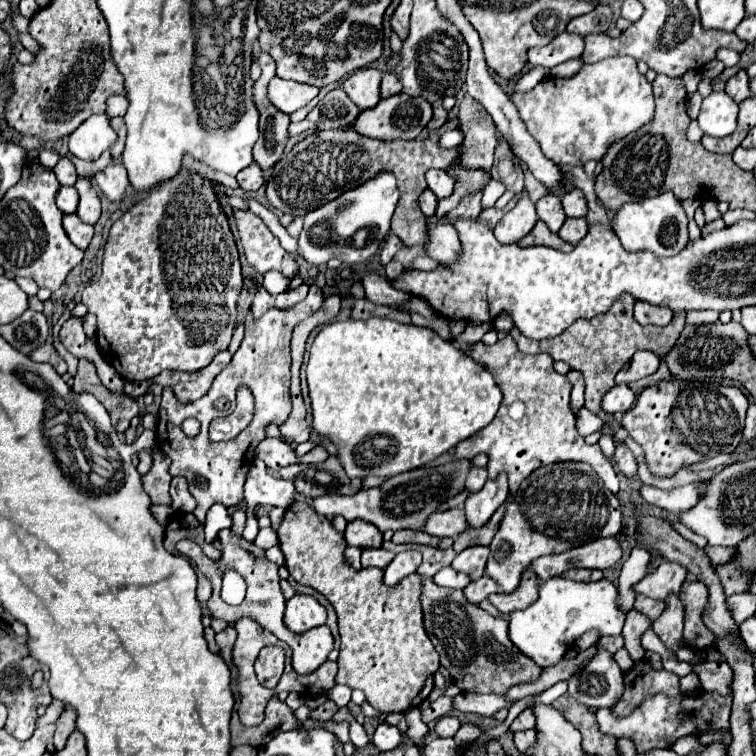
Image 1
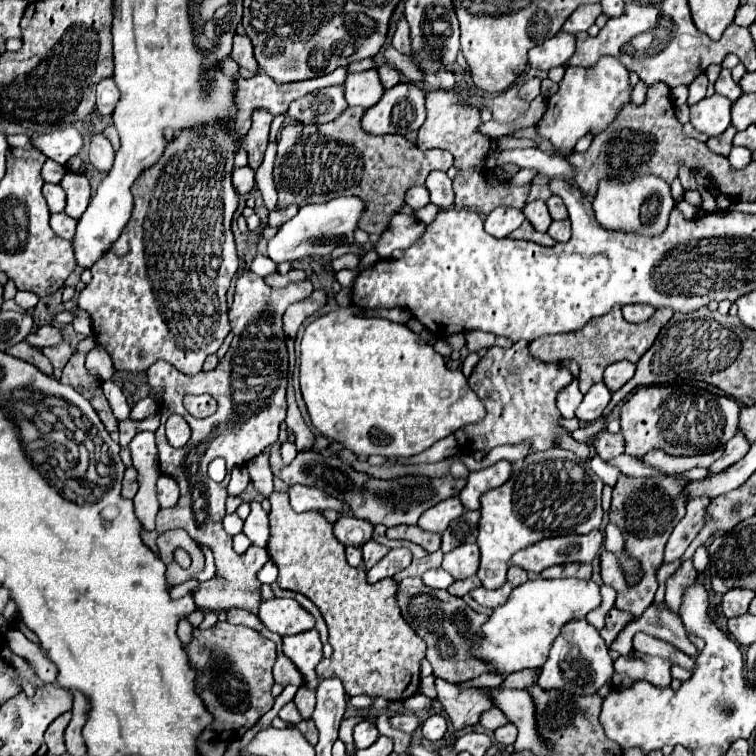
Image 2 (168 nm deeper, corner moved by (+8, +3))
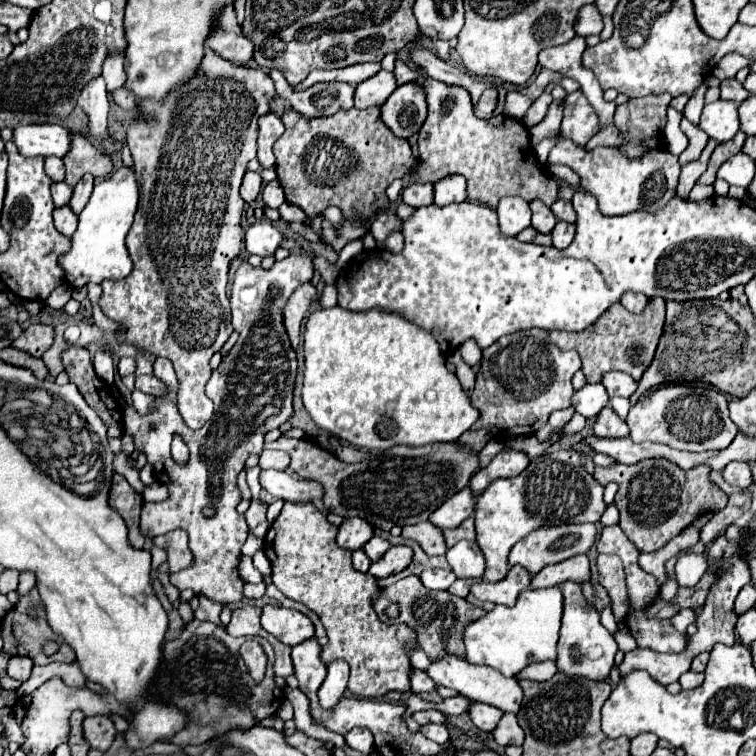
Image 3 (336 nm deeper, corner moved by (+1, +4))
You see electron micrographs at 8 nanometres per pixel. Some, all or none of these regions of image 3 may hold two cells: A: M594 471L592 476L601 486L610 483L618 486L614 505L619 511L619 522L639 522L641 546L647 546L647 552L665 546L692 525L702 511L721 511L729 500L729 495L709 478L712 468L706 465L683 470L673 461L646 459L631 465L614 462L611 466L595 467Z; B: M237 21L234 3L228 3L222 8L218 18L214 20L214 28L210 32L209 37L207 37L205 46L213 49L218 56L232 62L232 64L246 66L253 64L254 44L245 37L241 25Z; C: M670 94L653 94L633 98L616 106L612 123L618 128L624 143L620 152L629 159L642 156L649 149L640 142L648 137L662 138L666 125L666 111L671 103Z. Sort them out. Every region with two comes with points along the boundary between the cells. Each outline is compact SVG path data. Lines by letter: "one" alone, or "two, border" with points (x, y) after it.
A: one
B: one
C: one

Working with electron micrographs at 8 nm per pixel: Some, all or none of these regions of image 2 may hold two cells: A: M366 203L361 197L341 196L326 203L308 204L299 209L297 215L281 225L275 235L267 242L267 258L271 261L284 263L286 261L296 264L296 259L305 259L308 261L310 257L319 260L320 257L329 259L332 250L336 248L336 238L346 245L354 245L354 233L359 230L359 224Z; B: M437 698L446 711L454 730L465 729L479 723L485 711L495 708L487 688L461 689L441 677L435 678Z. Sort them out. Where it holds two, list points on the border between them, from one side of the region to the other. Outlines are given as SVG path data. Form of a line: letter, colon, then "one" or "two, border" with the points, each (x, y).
A: one
B: one

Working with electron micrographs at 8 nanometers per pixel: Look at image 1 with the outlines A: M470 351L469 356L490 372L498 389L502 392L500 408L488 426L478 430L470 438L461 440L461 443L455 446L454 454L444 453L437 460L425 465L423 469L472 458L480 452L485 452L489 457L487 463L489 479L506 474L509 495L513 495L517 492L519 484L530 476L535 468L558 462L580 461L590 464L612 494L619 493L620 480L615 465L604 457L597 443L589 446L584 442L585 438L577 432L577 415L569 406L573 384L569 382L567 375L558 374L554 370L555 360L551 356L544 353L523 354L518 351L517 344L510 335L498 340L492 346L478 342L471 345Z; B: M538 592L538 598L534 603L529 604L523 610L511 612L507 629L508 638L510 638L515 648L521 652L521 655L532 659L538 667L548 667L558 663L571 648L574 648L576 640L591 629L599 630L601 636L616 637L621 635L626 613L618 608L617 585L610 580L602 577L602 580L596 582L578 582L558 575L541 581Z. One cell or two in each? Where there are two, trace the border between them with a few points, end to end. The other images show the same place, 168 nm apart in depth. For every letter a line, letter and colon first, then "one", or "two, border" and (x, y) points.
A: one
B: one

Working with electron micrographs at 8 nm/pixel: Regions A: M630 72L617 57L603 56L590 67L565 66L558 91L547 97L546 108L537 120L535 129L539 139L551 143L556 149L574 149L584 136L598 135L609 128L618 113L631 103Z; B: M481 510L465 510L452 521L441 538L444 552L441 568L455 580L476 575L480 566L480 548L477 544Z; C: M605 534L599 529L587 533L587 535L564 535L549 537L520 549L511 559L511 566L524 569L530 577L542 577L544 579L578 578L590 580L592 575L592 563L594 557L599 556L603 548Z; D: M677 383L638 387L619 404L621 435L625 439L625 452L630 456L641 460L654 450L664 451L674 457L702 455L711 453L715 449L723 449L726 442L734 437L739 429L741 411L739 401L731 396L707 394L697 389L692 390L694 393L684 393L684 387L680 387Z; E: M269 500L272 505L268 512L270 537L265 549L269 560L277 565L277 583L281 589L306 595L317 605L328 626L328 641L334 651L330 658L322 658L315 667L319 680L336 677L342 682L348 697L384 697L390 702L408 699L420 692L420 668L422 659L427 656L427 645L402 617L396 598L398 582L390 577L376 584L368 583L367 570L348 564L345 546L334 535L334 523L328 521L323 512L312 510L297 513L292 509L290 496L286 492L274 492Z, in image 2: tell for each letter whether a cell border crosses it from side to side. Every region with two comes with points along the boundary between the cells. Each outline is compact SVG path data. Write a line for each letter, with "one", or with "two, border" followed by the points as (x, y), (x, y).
A: one
B: two, border (476, 544), (462, 543), (444, 554)
C: two, border (589, 564), (586, 562), (555, 564), (546, 567), (538, 575)
D: one
E: one

